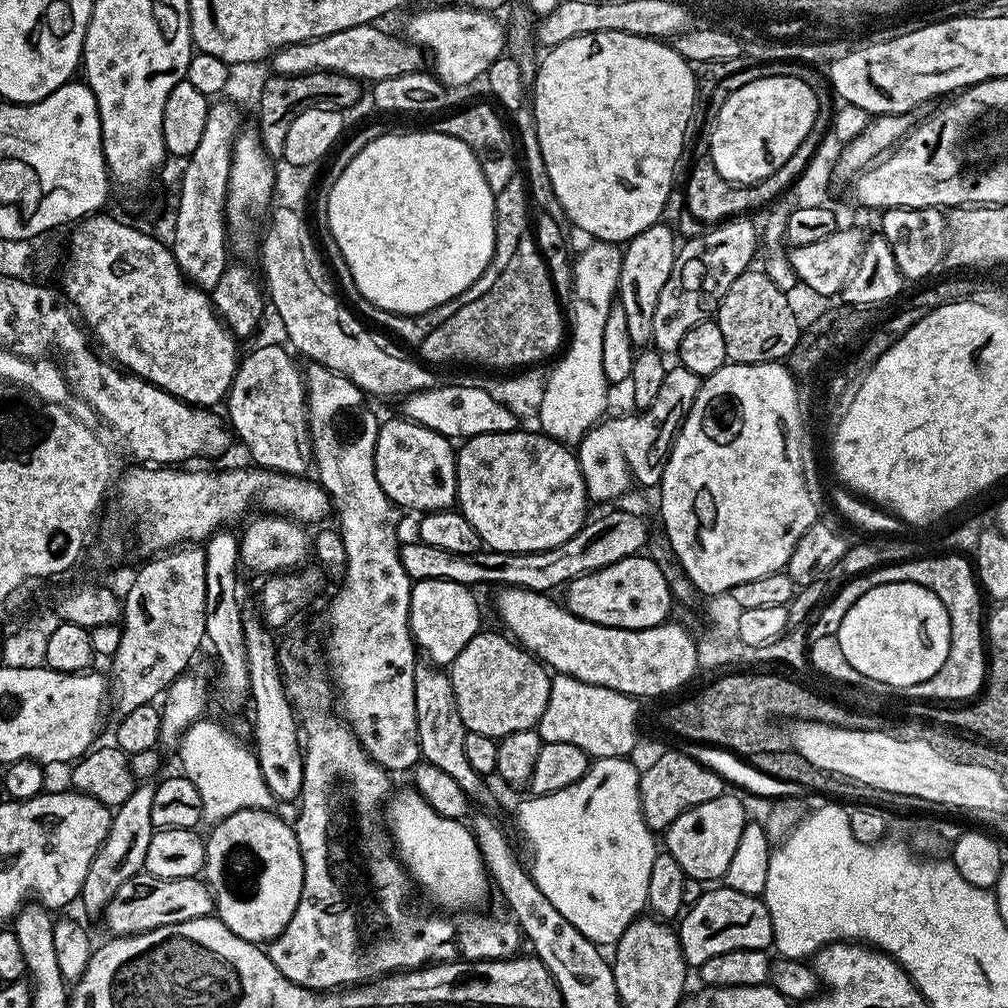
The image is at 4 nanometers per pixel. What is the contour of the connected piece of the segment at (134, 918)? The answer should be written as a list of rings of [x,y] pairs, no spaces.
[[[141,874],[118,886],[112,903],[106,909],[106,917],[108,916],[108,928],[112,931],[109,933],[113,937],[133,936],[139,932],[149,932],[158,926],[170,926],[195,917],[207,916],[213,908],[211,893],[195,877],[167,880]]]

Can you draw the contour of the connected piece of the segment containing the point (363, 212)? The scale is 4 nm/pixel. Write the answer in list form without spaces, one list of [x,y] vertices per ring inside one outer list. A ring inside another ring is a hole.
[[[433,130],[433,132],[388,132],[385,131],[378,138],[374,138],[342,170],[342,174],[334,182],[334,186],[328,192],[328,225],[334,234],[334,242],[338,242],[338,250],[342,250],[342,258],[346,258],[346,266],[350,266],[350,274],[354,274],[354,286],[369,302],[387,312],[395,312],[402,316],[417,316],[419,312],[428,312],[431,308],[442,306],[450,302],[456,296],[465,292],[486,270],[490,258],[494,254],[494,226],[496,225],[496,215],[494,214],[494,202],[496,197],[486,186],[486,178],[482,178],[482,170],[458,142],[458,138],[450,138],[445,132]]]

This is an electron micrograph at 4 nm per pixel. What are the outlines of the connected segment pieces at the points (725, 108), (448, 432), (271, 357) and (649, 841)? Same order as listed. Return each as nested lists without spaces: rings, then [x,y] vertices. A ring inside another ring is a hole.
[[[794,74],[783,76],[756,76],[751,80],[744,81],[742,90],[734,90],[730,98],[722,102],[722,106],[715,109],[716,125],[712,128],[712,137],[708,140],[707,155],[711,156],[718,174],[726,178],[732,184],[756,184],[765,180],[810,134],[810,126],[814,126],[814,118],[818,114],[818,98],[814,98],[814,90],[802,82]]]
[[[444,384],[424,389],[423,392],[413,392],[403,401],[403,415],[416,424],[426,426],[438,434],[449,438],[467,438],[478,434],[491,432],[515,432],[518,419],[504,405],[494,402],[486,390],[473,384]]]
[[[283,343],[281,344],[264,344],[261,348],[254,349],[245,360],[243,357],[237,363],[234,382],[226,397],[226,405],[228,404],[226,420],[235,439],[237,436],[244,443],[245,450],[252,455],[251,463],[255,467],[270,472],[283,472],[286,476],[307,477],[314,461],[311,430],[308,428],[305,373],[302,371],[301,365],[296,365],[297,357]]]
[[[627,757],[595,759],[586,775],[558,794],[529,795],[516,808],[516,824],[532,847],[530,871],[538,890],[586,938],[596,945],[615,945],[648,903],[650,871],[658,854],[654,832],[641,812],[640,770]]]

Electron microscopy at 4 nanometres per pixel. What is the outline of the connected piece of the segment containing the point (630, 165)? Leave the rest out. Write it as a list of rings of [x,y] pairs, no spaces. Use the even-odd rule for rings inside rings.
[[[595,32],[570,38],[561,44],[553,44],[547,49],[544,61],[536,72],[536,89],[531,89],[532,116],[536,119],[535,147],[540,148],[538,160],[545,164],[550,186],[558,202],[561,203],[564,216],[572,219],[593,241],[608,241],[619,245],[633,240],[642,230],[657,223],[668,204],[668,195],[672,192],[672,179],[676,176],[676,167],[680,164],[680,155],[684,152],[684,139],[688,136],[688,123],[692,120],[692,111],[698,107],[696,99],[697,73],[693,65],[683,60],[671,43],[664,40],[652,40],[649,36],[635,36],[625,32]]]

